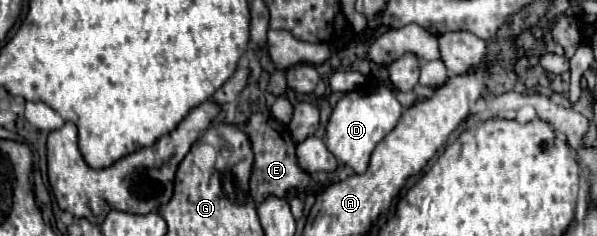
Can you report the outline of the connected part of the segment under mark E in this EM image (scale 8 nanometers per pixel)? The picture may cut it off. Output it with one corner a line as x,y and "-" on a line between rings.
253,113
247,123
245,123
245,133
249,137
253,155
255,155
255,165
251,171
251,197
261,203
265,197
275,195
275,197
285,197
285,193
293,187
305,189
311,181
311,175
303,171
297,163
295,157
295,143
291,139
291,133
287,125
279,123
273,117
267,117
263,113

